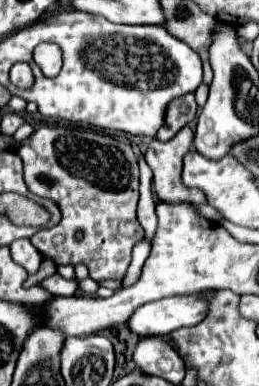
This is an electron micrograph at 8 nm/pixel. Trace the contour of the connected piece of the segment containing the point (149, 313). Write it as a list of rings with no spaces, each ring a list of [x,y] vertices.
[[[171,296],[139,306],[127,320],[127,328],[141,336],[167,338],[181,326],[195,326],[207,314],[207,304],[195,296]]]

